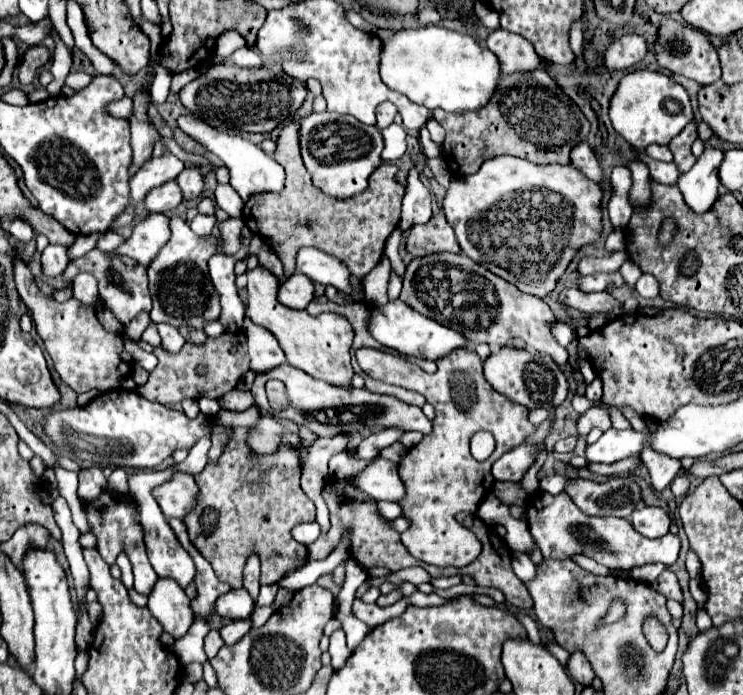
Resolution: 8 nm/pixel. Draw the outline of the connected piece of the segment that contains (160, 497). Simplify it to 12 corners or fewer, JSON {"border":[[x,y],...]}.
{"border":[[177,472],[153,496],[167,518],[183,520],[195,508],[193,476]]}

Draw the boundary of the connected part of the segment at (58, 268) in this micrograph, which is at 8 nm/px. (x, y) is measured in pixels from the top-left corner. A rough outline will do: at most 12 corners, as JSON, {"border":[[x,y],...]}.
{"border":[[55,246],[41,252],[45,276],[63,274],[67,268],[67,248]]}

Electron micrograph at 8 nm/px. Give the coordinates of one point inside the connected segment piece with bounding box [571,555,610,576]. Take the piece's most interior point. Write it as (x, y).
(586, 563)

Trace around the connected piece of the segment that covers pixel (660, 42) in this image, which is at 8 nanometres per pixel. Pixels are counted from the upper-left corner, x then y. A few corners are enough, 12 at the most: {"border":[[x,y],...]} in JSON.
{"border":[[663,18],[657,64],[699,84],[721,78],[709,34]]}

